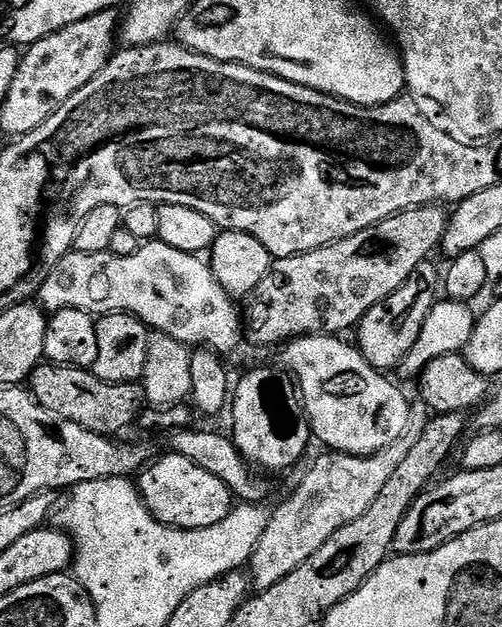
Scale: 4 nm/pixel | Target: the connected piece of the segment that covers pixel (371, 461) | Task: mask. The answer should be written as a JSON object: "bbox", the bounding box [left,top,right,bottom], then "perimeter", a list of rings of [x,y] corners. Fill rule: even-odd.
{"bbox":[249,430,416,591],"perimeter":[[[407,430],[398,438],[396,445],[375,455],[355,456],[332,450],[323,452],[295,492],[274,509],[249,561],[249,576],[254,589],[261,591],[275,586],[276,582],[315,554],[336,530],[361,518],[395,472],[404,456],[403,450],[415,446],[416,440],[416,435]]]}

